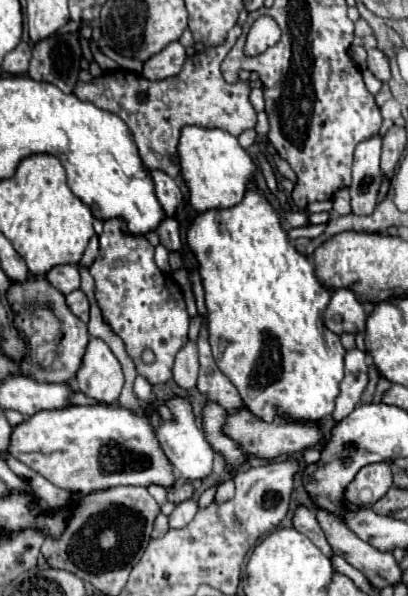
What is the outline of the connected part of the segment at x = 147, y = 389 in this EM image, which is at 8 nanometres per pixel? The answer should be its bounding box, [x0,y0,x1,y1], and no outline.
[134,375,152,403]

